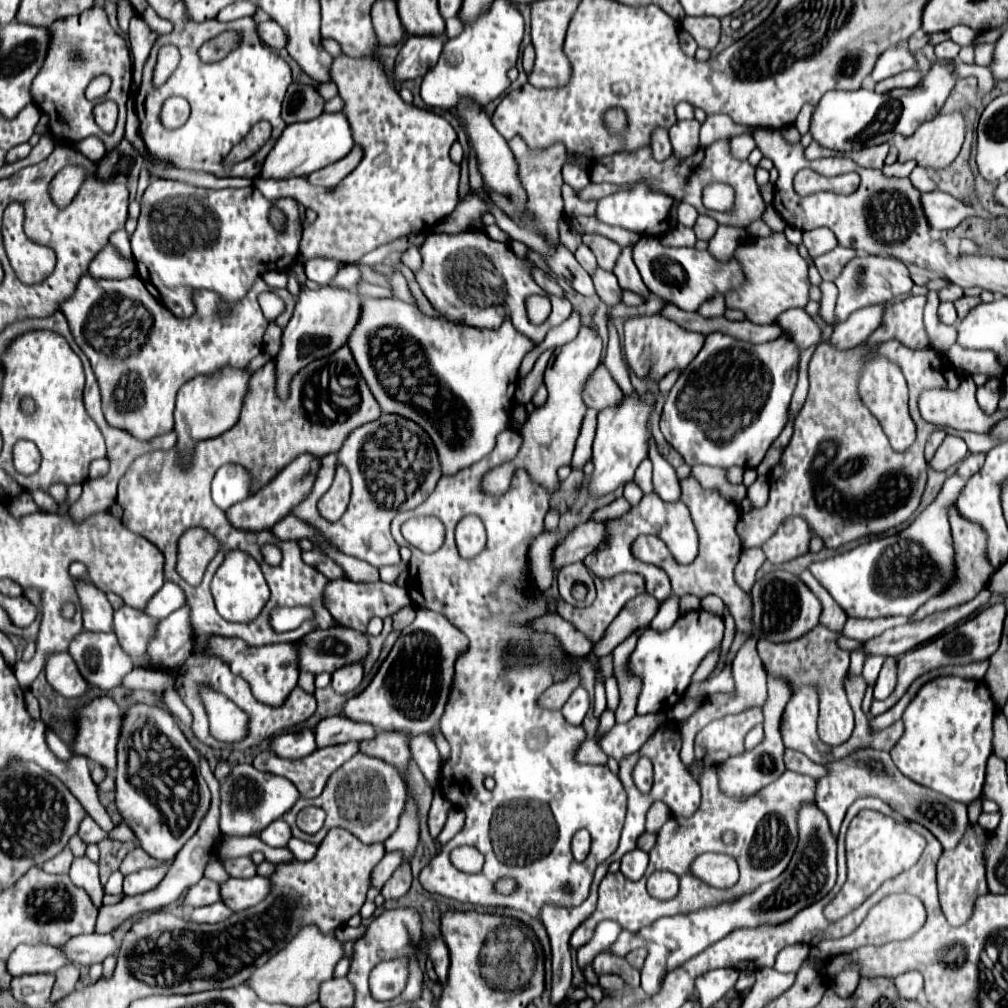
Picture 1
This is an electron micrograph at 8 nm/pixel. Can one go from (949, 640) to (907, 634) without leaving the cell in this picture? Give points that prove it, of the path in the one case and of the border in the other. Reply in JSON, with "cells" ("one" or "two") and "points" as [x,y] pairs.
{"cells":"two","points":[[924,643],[935,639],[945,630],[965,622],[965,620],[968,620],[986,606]]}

